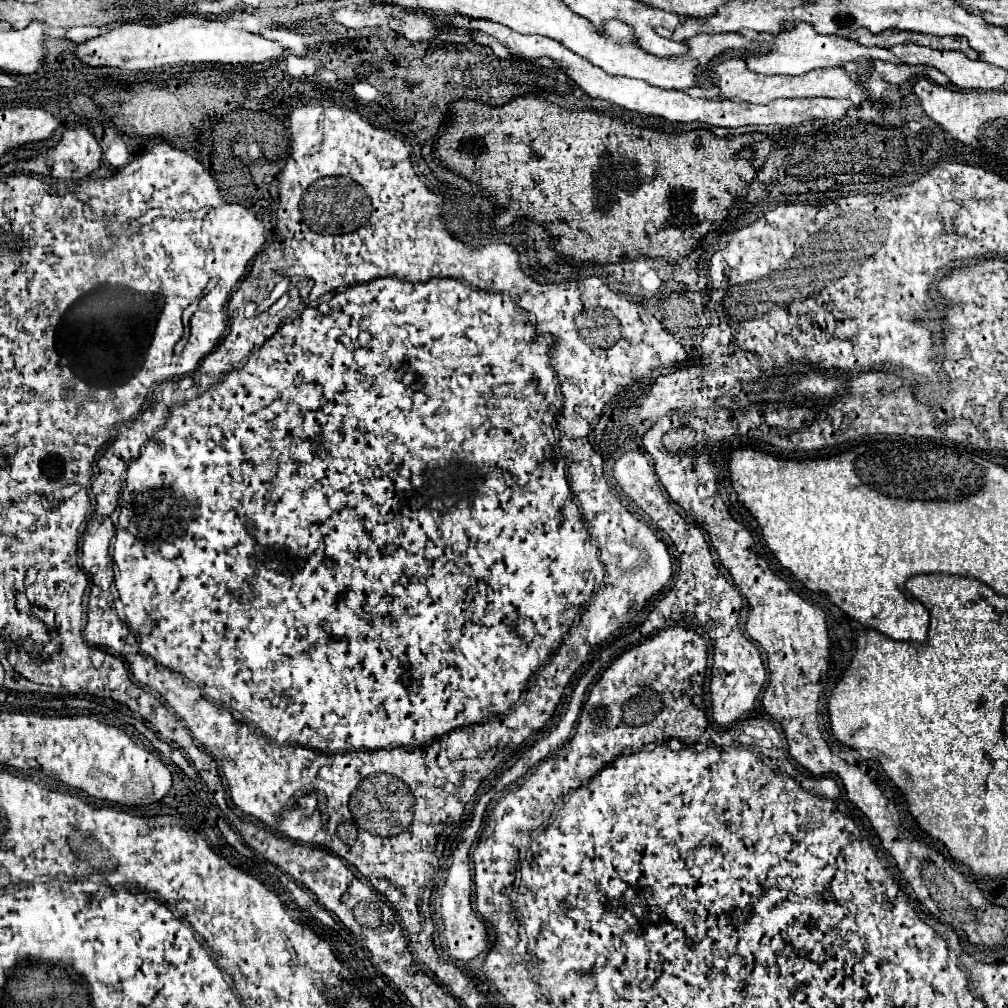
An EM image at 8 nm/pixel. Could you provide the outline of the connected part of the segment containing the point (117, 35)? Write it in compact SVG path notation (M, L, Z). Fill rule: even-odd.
M186 16L166 24L138 24L128 22L114 26L112 30L76 44L76 58L92 68L98 66L114 66L122 70L150 70L158 66L178 66L178 64L194 64L194 62L222 62L222 64L254 64L278 58L284 54L278 42L266 40L260 34L252 34L246 30L234 30L226 26L222 20L204 20L200 16Z

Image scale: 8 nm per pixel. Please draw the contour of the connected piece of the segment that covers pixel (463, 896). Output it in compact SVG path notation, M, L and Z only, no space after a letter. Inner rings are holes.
M460 842L454 850L454 862L448 872L448 880L442 888L442 918L444 918L444 934L448 944L448 954L454 960L472 960L480 956L488 946L488 932L484 922L474 914L470 904L470 890L472 890L472 876L468 866L468 850L472 842Z

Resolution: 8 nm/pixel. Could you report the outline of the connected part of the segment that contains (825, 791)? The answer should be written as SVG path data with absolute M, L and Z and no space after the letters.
M821 778L821 796L833 801L836 801L840 798L840 789L833 778Z

